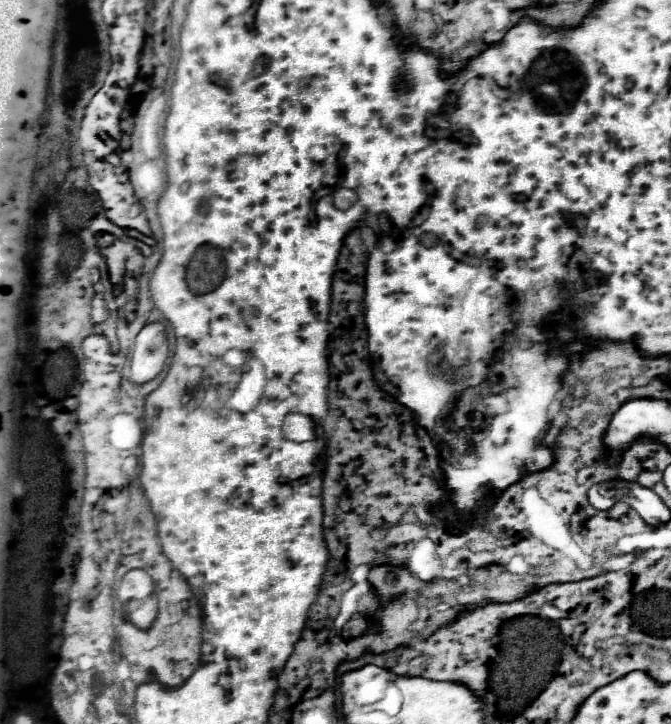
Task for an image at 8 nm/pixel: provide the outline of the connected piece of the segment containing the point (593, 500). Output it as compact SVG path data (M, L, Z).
M591 490L587 492L587 498L589 498L589 504L591 504L593 508L597 508L597 510L609 510L611 504L615 502L615 498L603 498L603 496L599 496L599 494L591 496Z

